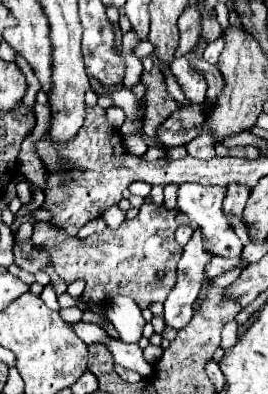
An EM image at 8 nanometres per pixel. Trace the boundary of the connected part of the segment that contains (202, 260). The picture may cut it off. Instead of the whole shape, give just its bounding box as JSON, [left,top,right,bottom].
[165,229,215,329]

